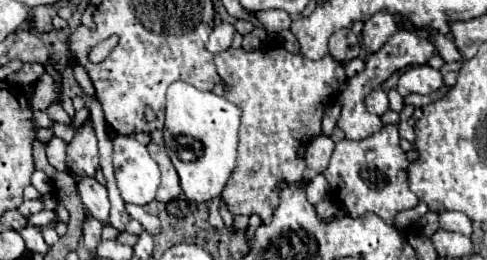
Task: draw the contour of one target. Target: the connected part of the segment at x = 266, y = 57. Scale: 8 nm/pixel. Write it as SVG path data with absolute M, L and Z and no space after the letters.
M280 45L250 53L226 49L214 57L214 63L226 83L226 97L242 109L238 165L222 199L232 215L258 213L262 221L268 221L278 201L278 181L304 187L304 151L308 141L320 135L324 109L342 85L342 65L330 55L310 61L304 55L288 53Z

